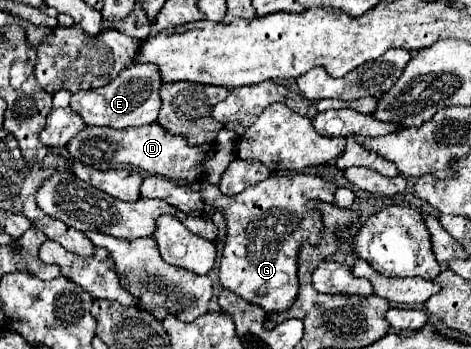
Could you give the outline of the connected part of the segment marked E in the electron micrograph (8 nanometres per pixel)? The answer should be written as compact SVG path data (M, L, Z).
M132 64L130 68L124 68L110 84L72 94L70 106L84 118L88 126L110 126L114 130L124 130L130 126L154 124L160 112L160 86L160 74L152 64Z

